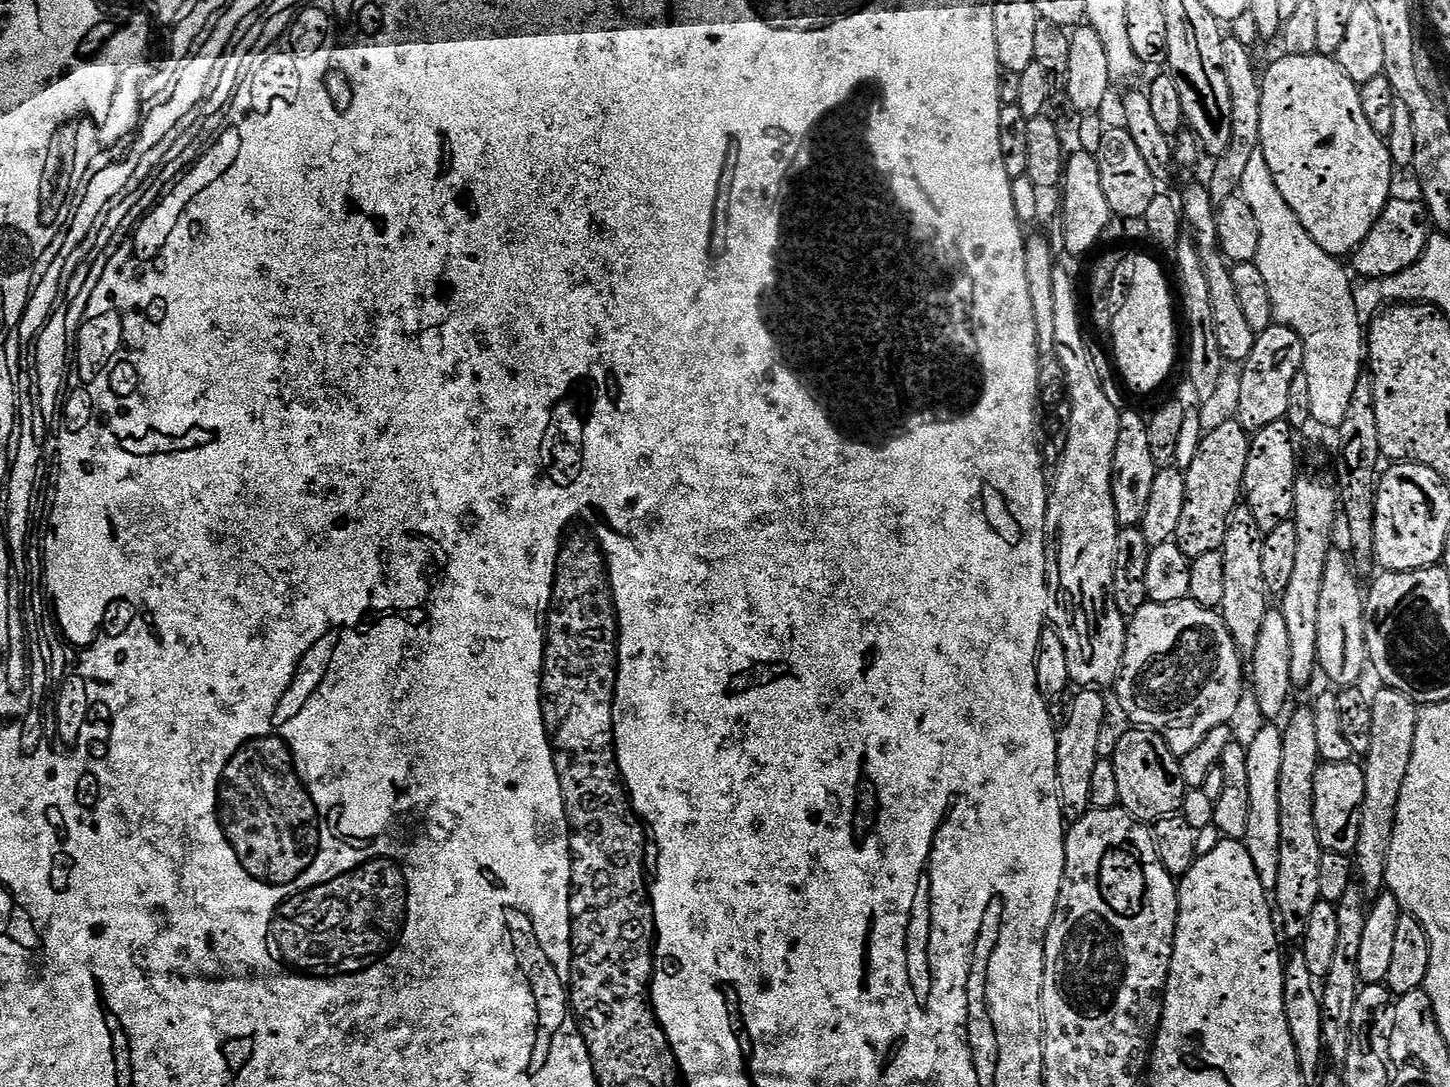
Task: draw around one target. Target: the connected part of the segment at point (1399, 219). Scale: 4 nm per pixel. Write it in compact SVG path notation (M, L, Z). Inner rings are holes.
M1395 199L1381 214L1359 248L1351 253L1350 261L1352 260L1353 266L1356 267L1357 274L1369 276L1373 282L1379 282L1390 276L1397 276L1402 270L1409 268L1415 260L1419 260L1430 235L1430 228L1424 225L1424 211L1426 208L1423 203L1415 204L1412 200Z

